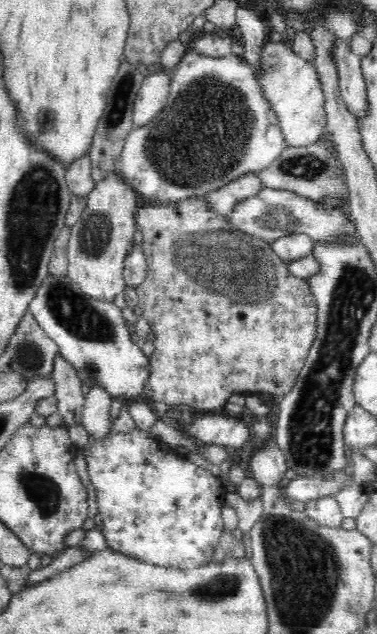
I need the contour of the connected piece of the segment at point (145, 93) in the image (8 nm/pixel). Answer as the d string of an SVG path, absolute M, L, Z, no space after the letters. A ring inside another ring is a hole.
M154 74L145 78L133 106L135 127L146 126L164 108L170 87L170 74Z

